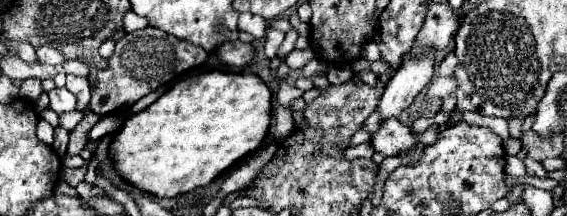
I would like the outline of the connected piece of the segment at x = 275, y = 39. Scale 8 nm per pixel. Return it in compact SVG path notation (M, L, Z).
M273 26L267 28L267 34L265 34L265 54L267 58L275 58L277 56L277 48L281 46L285 34Z

